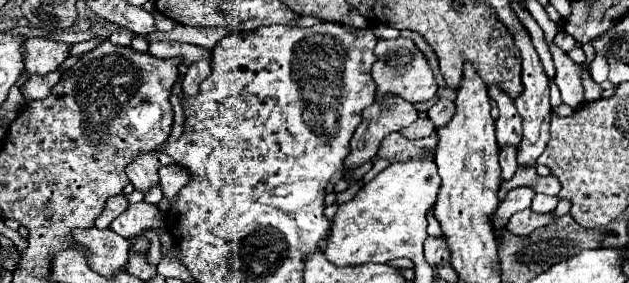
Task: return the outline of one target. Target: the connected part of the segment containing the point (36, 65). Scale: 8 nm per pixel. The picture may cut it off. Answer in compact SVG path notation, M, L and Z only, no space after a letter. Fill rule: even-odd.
M27 39L25 43L25 71L27 75L47 75L59 69L69 57L69 43L53 39Z

